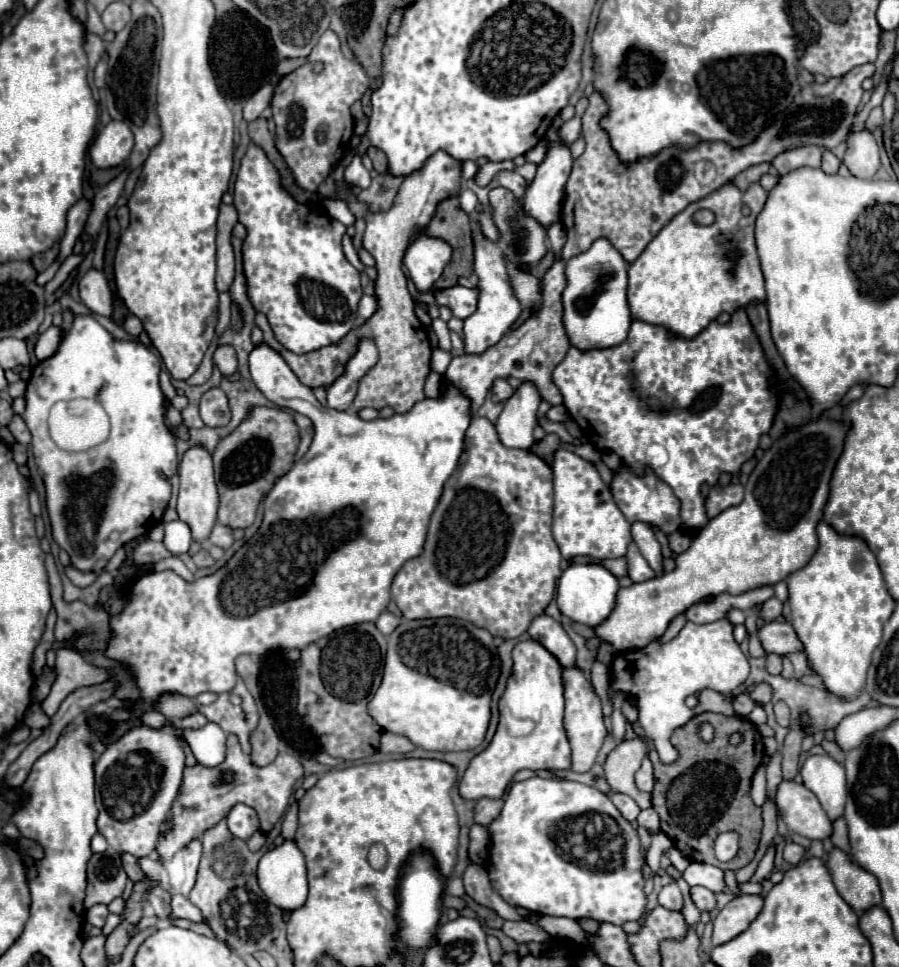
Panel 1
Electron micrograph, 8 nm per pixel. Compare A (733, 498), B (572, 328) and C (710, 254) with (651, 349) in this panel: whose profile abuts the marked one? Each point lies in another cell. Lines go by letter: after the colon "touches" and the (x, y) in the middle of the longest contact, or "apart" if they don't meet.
A: touches (705, 509)
B: touches (605, 348)
C: touches (670, 332)

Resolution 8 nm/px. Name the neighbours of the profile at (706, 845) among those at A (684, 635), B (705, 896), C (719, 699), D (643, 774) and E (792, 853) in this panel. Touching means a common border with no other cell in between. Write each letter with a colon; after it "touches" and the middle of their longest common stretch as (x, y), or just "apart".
A: touches (672, 744)
B: apart
C: touches (717, 713)
D: touches (653, 772)
E: apart

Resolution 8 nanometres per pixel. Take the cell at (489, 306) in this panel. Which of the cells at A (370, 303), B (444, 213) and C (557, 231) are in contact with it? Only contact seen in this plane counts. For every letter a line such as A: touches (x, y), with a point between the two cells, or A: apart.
A: apart
B: touches (473, 252)
C: touches (547, 237)

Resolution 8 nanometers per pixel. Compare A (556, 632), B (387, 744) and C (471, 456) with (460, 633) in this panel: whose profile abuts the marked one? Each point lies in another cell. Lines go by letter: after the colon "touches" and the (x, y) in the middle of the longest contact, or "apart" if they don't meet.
A: apart
B: touches (403, 735)
C: touches (453, 617)

